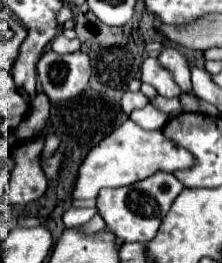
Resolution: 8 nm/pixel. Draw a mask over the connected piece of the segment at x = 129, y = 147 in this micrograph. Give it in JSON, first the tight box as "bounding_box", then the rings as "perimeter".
{"bounding_box":[73,120,195,198],"perimeter":[[[127,120],[115,132],[111,132],[111,136],[103,138],[95,148],[91,148],[79,168],[73,198],[97,198],[101,188],[131,186],[147,176],[153,176],[155,172],[173,174],[191,168],[191,164],[195,164],[195,156],[191,156],[185,148],[179,148],[179,144],[167,140],[161,130],[141,130],[141,126],[137,126],[133,120]]]}

